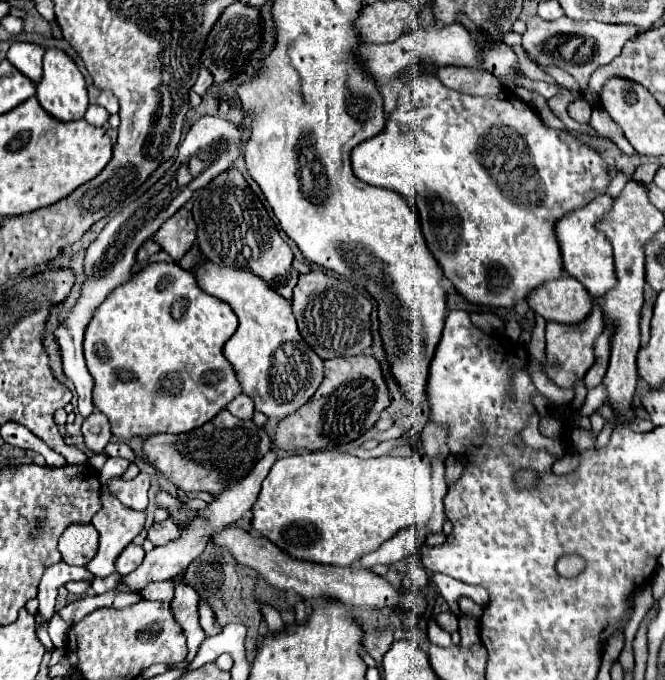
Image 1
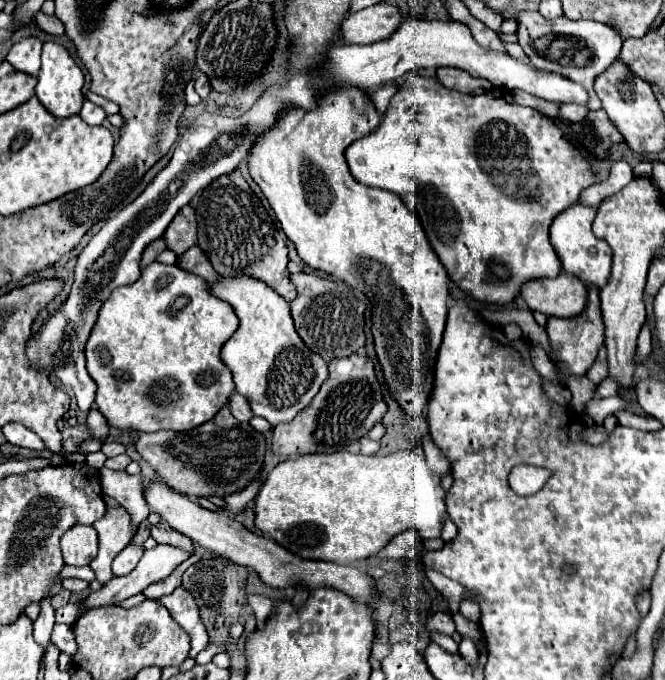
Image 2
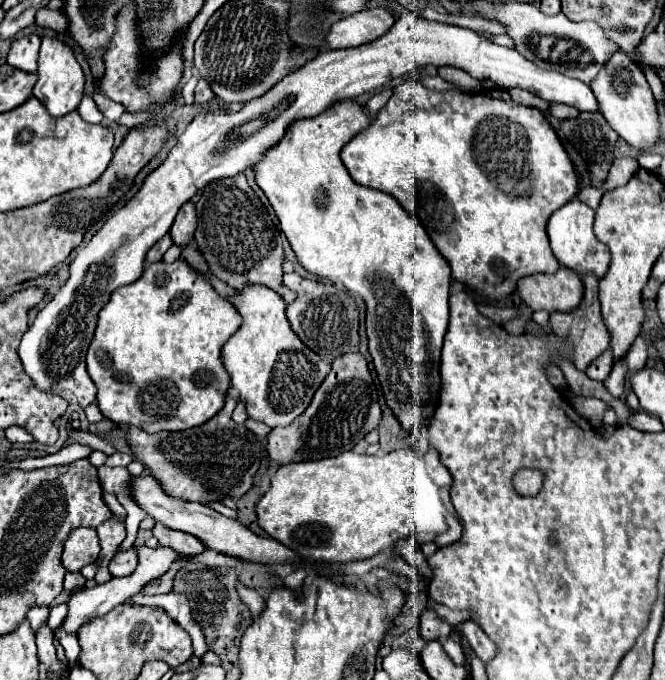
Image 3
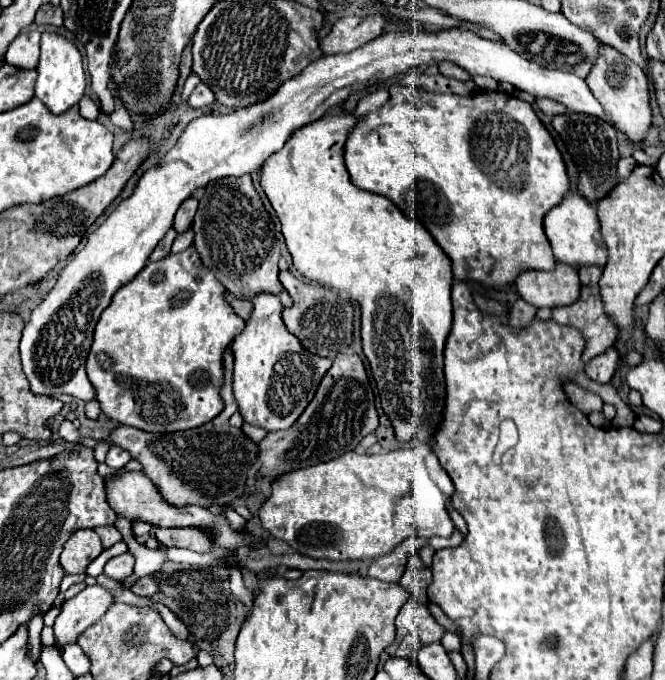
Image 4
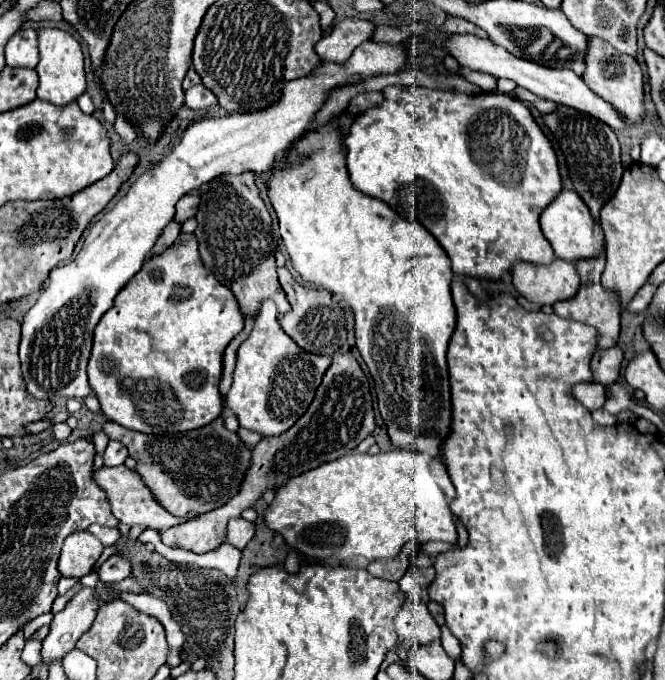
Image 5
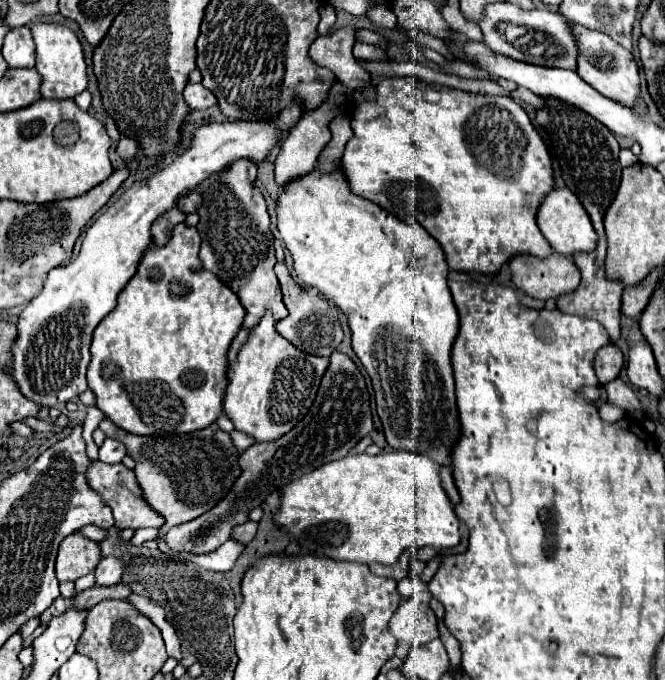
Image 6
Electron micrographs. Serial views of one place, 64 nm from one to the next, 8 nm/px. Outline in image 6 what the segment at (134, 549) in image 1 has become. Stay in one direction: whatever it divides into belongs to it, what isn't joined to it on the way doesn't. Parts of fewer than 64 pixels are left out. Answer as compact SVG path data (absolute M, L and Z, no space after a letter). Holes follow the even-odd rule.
M102 558L94 570L94 576L96 576L96 586L112 586L112 584L118 584L120 578L122 578L122 570L124 570L124 564L122 560L118 558Z

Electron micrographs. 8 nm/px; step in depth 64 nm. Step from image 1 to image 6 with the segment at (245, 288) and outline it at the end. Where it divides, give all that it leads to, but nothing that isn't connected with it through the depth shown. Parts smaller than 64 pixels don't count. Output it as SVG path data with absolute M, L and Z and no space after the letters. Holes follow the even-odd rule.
M266 312L260 324L252 330L248 344L244 344L230 366L224 414L232 420L236 430L252 436L256 442L272 442L290 432L290 428L308 414L326 368L328 358L312 356L294 348L276 332L272 314Z

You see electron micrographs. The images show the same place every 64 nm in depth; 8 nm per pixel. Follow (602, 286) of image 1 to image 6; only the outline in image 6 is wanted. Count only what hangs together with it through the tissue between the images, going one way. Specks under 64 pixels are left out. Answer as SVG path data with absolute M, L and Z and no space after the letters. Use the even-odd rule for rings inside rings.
M552 188L552 192L548 192L548 196L544 196L544 200L540 202L536 220L544 238L556 252L572 256L574 252L592 252L596 248L598 236L590 224L590 216L588 212L584 212L580 200L572 192L568 192L568 188Z

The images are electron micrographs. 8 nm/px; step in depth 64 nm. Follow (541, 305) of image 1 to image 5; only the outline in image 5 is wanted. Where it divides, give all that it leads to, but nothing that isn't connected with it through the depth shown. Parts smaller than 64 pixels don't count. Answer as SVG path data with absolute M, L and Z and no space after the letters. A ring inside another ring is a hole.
M554 258L548 266L532 262L516 262L512 266L512 284L528 300L538 304L554 304L578 292L580 276L574 262Z

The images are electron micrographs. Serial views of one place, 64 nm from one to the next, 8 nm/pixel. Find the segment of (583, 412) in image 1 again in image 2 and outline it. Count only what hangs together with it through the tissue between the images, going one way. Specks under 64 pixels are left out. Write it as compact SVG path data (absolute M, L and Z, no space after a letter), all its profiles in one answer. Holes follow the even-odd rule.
M607 377L598 385L598 388L596 389L596 396L594 396L594 398L615 396L618 395L618 391L619 389L617 383L610 377Z

